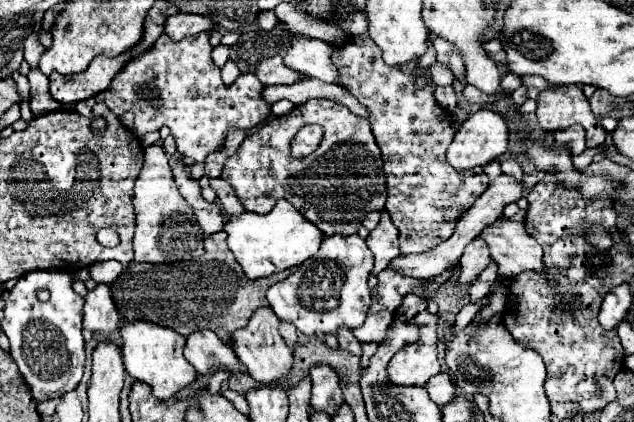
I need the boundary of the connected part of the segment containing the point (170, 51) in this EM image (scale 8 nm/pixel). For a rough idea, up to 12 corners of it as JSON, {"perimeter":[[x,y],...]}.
{"perimeter":[[207,32],[161,34],[103,102],[133,112],[133,132],[169,126],[179,154],[203,164],[227,130],[271,112],[263,84],[221,82]]}

